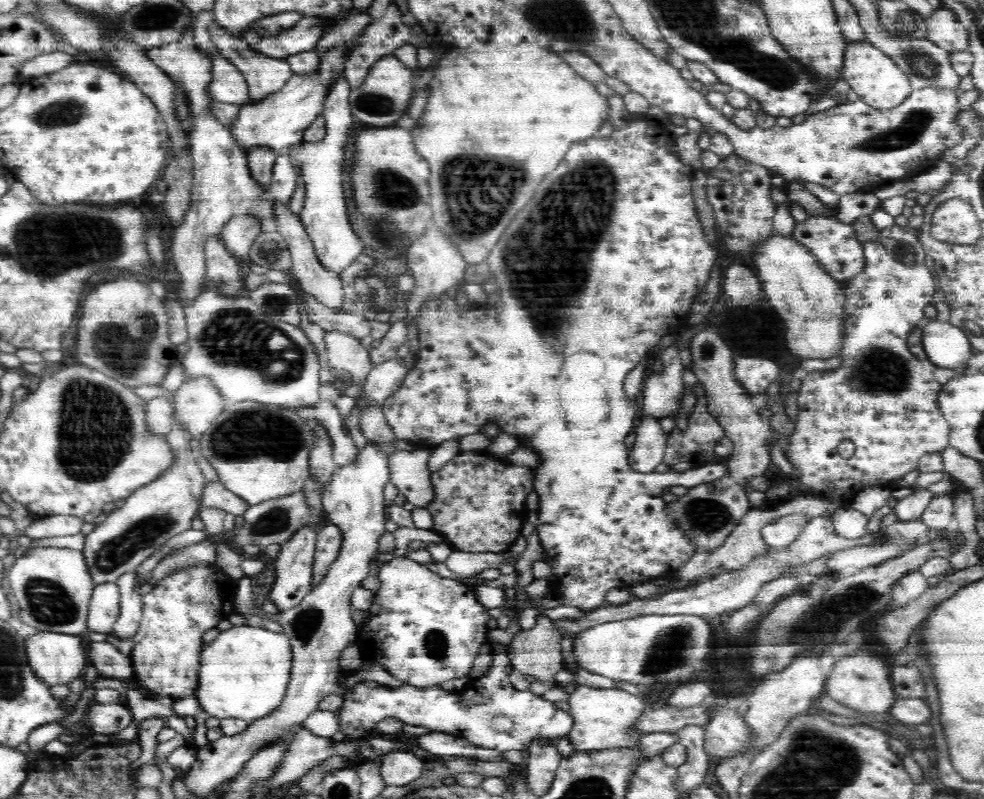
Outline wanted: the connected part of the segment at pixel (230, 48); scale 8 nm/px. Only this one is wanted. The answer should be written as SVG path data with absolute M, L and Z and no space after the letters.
M213 23L209 26L210 38L217 46L224 58L227 58L232 64L235 64L242 74L246 77L249 86L249 94L243 102L244 105L260 104L262 100L266 100L269 94L280 90L284 86L285 80L290 78L293 73L290 65L284 58L273 57L266 53L260 53L254 45L249 45L246 41L238 38L231 38L227 32L223 32L221 28L215 28Z

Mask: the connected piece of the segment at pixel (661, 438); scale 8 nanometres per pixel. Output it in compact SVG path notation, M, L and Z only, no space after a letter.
M642 418L635 434L635 443L629 452L630 466L636 473L654 473L664 463L667 436L658 422L646 418Z

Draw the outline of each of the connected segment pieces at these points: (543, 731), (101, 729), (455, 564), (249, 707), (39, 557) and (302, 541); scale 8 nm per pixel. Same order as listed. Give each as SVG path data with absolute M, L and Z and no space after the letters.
M492 646L495 658L487 676L470 679L465 688L457 692L448 692L441 687L417 688L408 684L396 688L375 687L364 680L356 680L340 693L342 706L337 719L341 744L358 744L362 738L376 734L376 724L385 716L433 731L452 733L478 746L503 752L524 752L532 737L559 738L574 731L574 717L569 711L528 690L513 688L509 680L512 667L506 657L507 648Z
M124 702L91 705L86 718L94 732L102 734L115 734L135 722L132 711Z
M454 549L443 563L454 578L458 578L459 582L473 587L474 583L476 583L478 572L488 567L497 567L500 561L503 561L506 557L509 557L509 554L468 552L466 550Z
M245 625L232 627L204 646L201 674L195 695L204 710L217 718L260 719L286 696L291 680L293 653L289 636Z
M32 546L6 573L20 604L20 620L42 632L86 635L87 606L95 587L83 550Z
M302 528L296 532L296 536L290 542L281 545L281 552L273 564L275 577L272 581L272 588L265 599L265 602L271 604L278 613L296 606L302 598L311 592L311 566L313 565L316 537L316 530Z

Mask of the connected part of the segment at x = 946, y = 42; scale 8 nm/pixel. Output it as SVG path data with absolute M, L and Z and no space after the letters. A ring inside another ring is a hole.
M945 6L934 9L927 22L927 37L944 50L967 49L968 39L965 26Z

